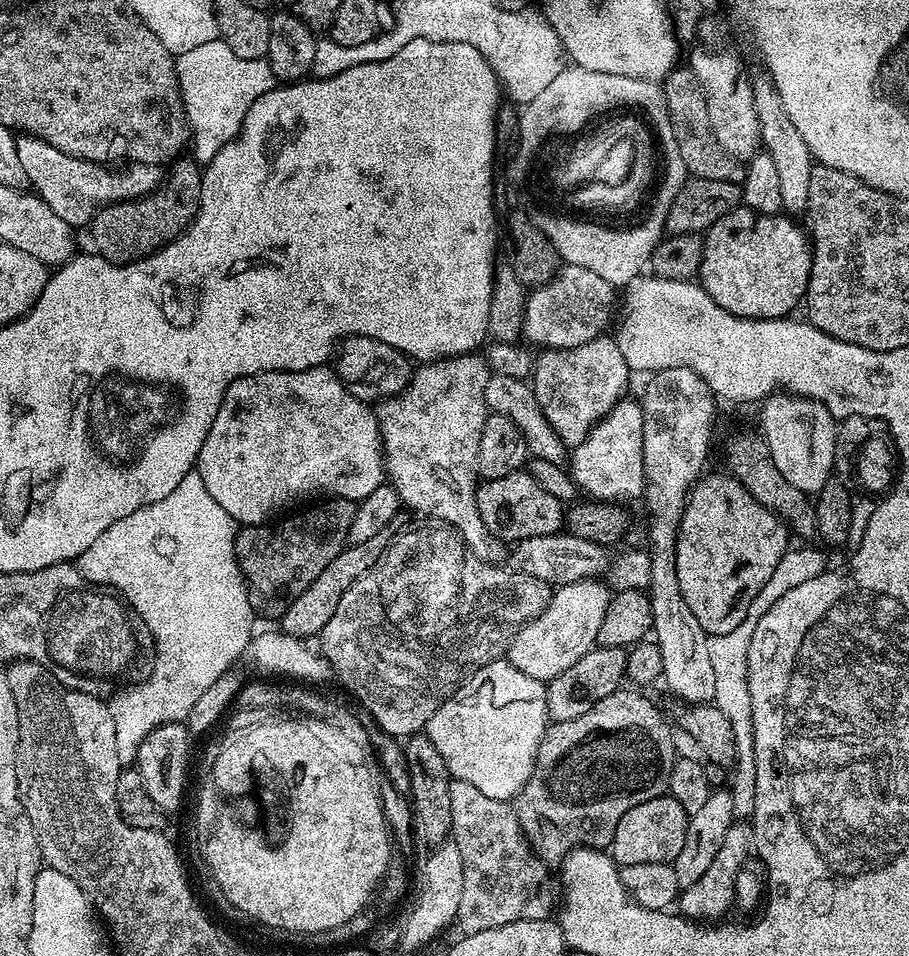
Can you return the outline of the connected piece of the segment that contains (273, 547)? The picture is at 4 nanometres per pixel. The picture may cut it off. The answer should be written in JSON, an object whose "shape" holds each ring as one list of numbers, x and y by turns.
{"shape":[[328,498,317,504,320,504,317,508,300,512,289,520,277,519,244,526,237,531,236,560,248,583,248,597,257,617,279,621,286,610,290,610,290,602,294,602,294,598,298,598,298,594,302,594,302,590,306,590,349,543,357,501]]}

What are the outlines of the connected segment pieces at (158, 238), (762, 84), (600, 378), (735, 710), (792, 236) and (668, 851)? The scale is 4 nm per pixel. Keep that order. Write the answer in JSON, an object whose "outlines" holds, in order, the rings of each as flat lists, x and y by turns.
{"outlines":[[[180,158,171,165,159,188,138,200,127,200,121,204,108,204,92,219,90,231,96,243,95,255,109,260,112,264,133,264,163,248,170,240,176,239,192,224,200,208,202,194,202,168,192,158]],[[761,74,757,80,751,81,754,94,754,114,758,114,760,142,763,149,770,154,778,173,780,193,782,193,783,211,788,214,807,213,810,198,810,170,813,158,806,142,802,142,802,134,794,126,786,106,782,102,782,94,776,88,772,77]],[[608,334,577,348,544,350,540,353,530,377,538,406,565,445,580,444,588,431,602,417,610,414,619,400,625,399,627,392,624,391,628,388,630,377,626,358,622,358,622,350,618,350,615,339]],[[789,547,787,554,778,562,774,574,770,574,770,582,762,586,762,590,752,599,752,611,739,626,734,626,726,634,718,634,709,639,710,662,714,666,714,703,726,718,730,718,730,728,734,730,736,746,736,762,730,772,730,791,734,798,734,814,737,818,750,818,754,810,754,786,756,785,756,717,750,698,748,685,748,651,750,638,754,638,754,626,758,626,758,615,767,610,786,590,794,590,794,586,802,586,802,582,810,582,810,578,818,578,818,574,829,571,828,556,820,548]],[[741,206,730,214,718,218,703,233,704,250,698,275,700,287,726,310,735,316,744,316,747,320,778,320,792,314,796,307,801,307,805,299,810,270,812,269,812,246,805,229,795,224,788,214,768,216,756,212,753,208]],[[671,794,650,798,650,802,642,802,626,810,626,814,622,814,622,822,618,822,618,830,614,830,614,838,610,845,612,859,620,866,638,862,672,864,678,858,678,854,682,854,688,817,688,812,682,810,682,806]]]}

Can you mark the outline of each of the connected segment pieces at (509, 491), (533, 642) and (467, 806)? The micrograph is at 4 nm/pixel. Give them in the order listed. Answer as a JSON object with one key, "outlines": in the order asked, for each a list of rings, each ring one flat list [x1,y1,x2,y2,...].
{"outlines":[[[527,470,484,480,476,489,476,501,482,522,486,522,488,529,505,542,557,534,566,524,566,508,560,505,561,497,547,492]],[[589,578,559,585,553,591,546,610,538,618,524,624,513,636,506,653,508,662,532,678,547,683,591,652,597,645,598,630,612,597,609,585,605,581,604,585,602,581,600,578]],[[451,779,450,814,450,836,462,857,462,895,455,919,457,928,460,928,459,933,469,936,511,922,547,919,551,915,552,906,552,892,548,880,550,870,533,852,532,845,521,830,515,809,505,800,487,797,470,782]]]}

